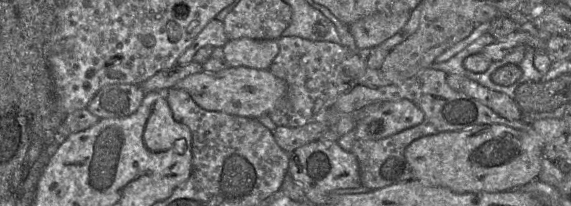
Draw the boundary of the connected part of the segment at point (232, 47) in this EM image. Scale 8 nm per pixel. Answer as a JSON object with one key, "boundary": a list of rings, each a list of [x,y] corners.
{"boundary":[[[239,38],[229,40],[224,46],[224,58],[230,67],[269,69],[279,52],[277,40]]]}

